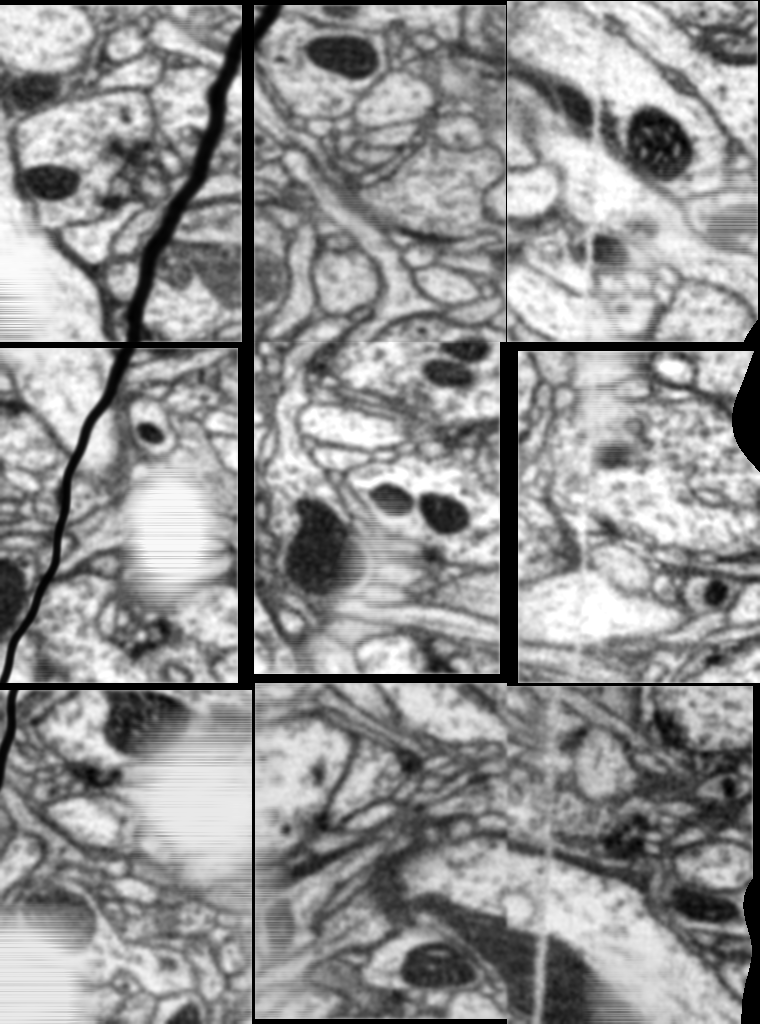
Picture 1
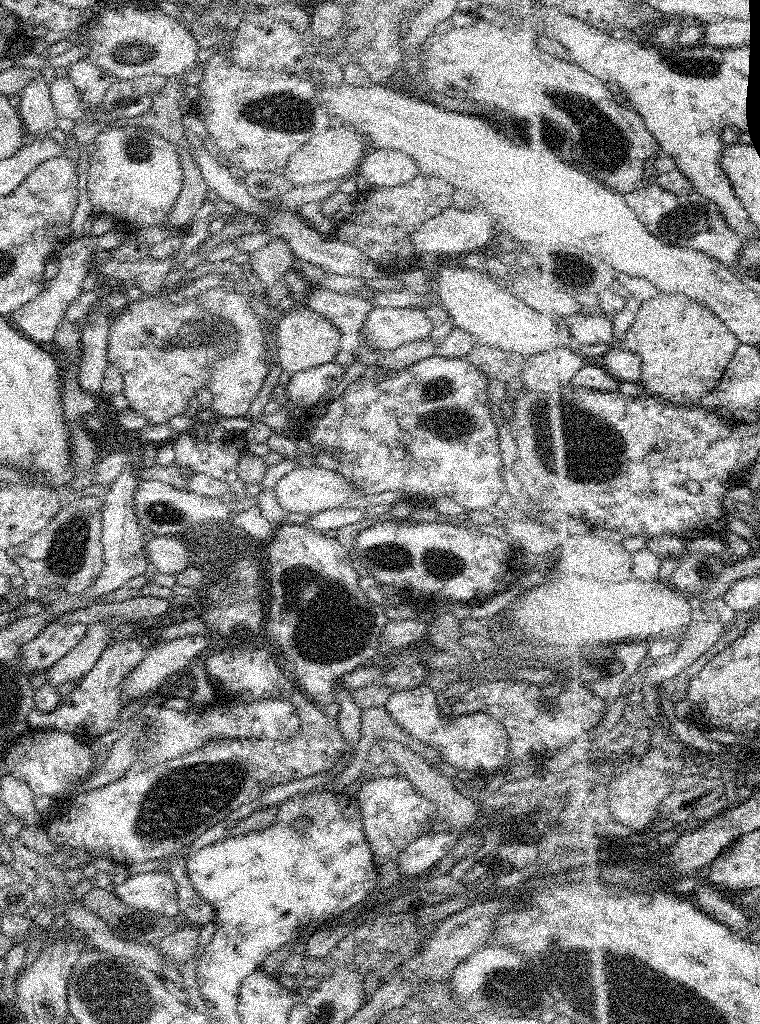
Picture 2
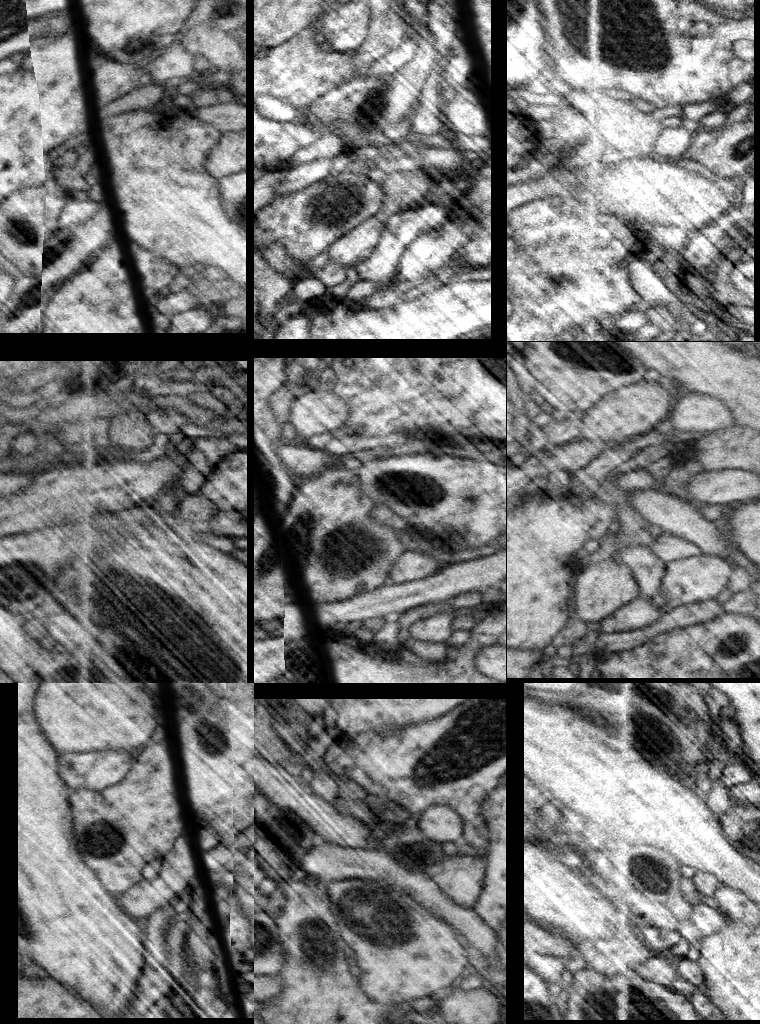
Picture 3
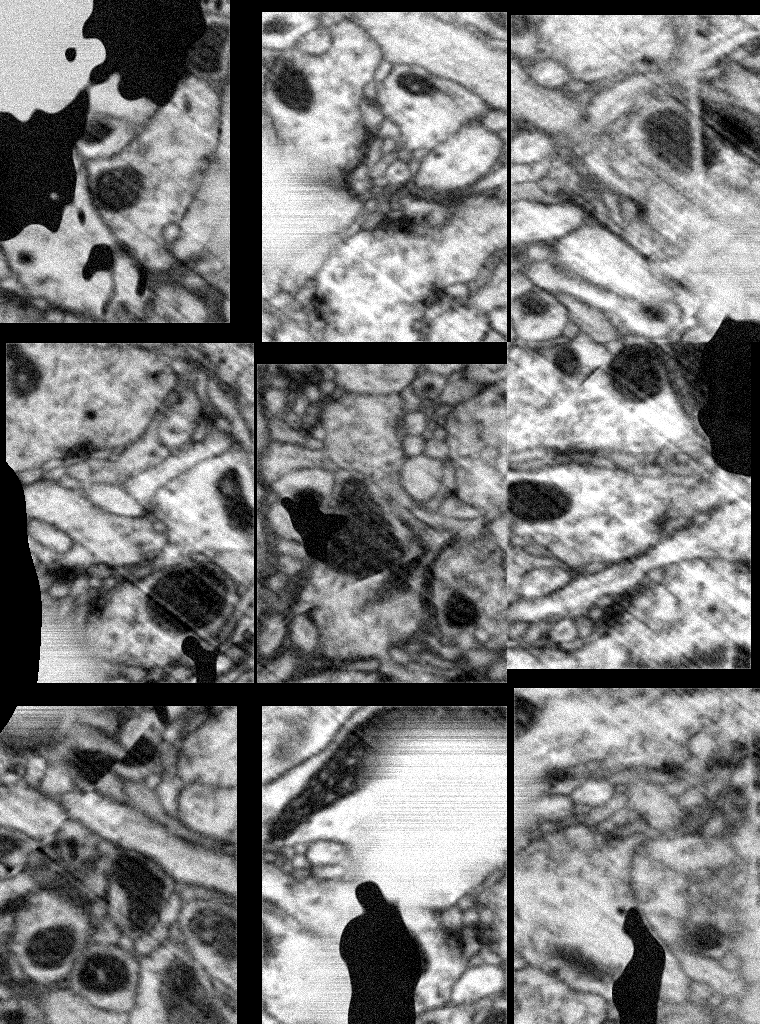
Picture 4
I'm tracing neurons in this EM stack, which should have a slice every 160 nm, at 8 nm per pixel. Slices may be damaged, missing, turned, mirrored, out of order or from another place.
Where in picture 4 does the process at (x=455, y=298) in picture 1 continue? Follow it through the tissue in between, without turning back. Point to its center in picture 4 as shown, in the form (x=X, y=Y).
(x=535, y=316)

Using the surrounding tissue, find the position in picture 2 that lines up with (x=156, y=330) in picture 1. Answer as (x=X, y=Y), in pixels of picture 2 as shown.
(x=148, y=406)

